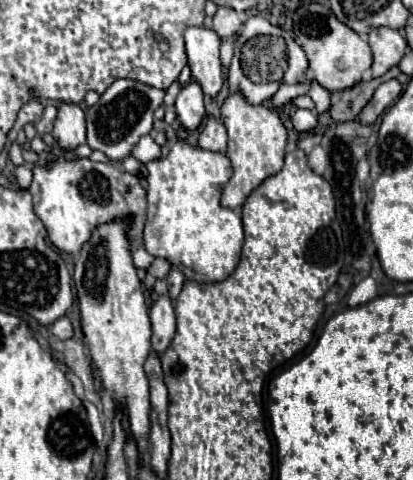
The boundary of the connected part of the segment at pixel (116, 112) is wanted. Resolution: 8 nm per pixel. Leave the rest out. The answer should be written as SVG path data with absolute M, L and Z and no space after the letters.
M116 80L100 98L98 104L86 108L86 138L92 150L104 152L112 160L122 160L130 156L132 146L140 136L152 132L154 110L162 104L164 90L146 86L134 80Z

